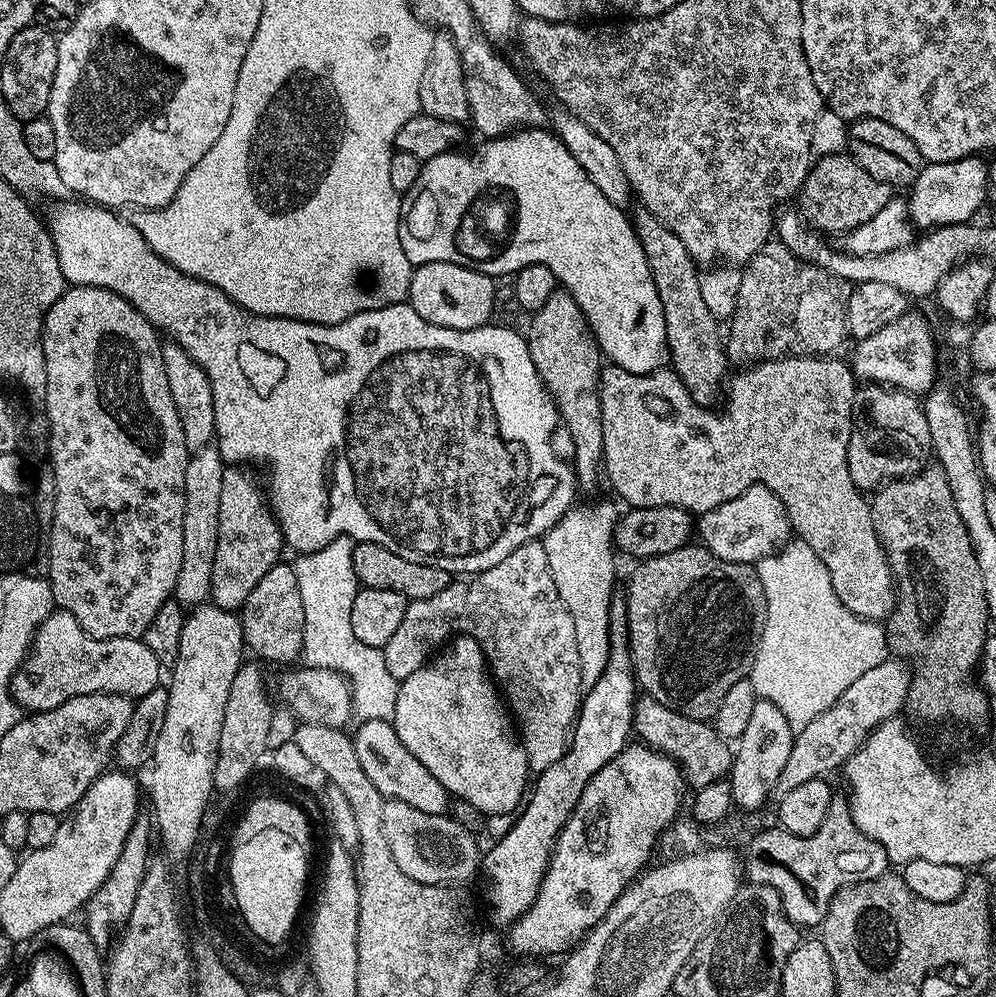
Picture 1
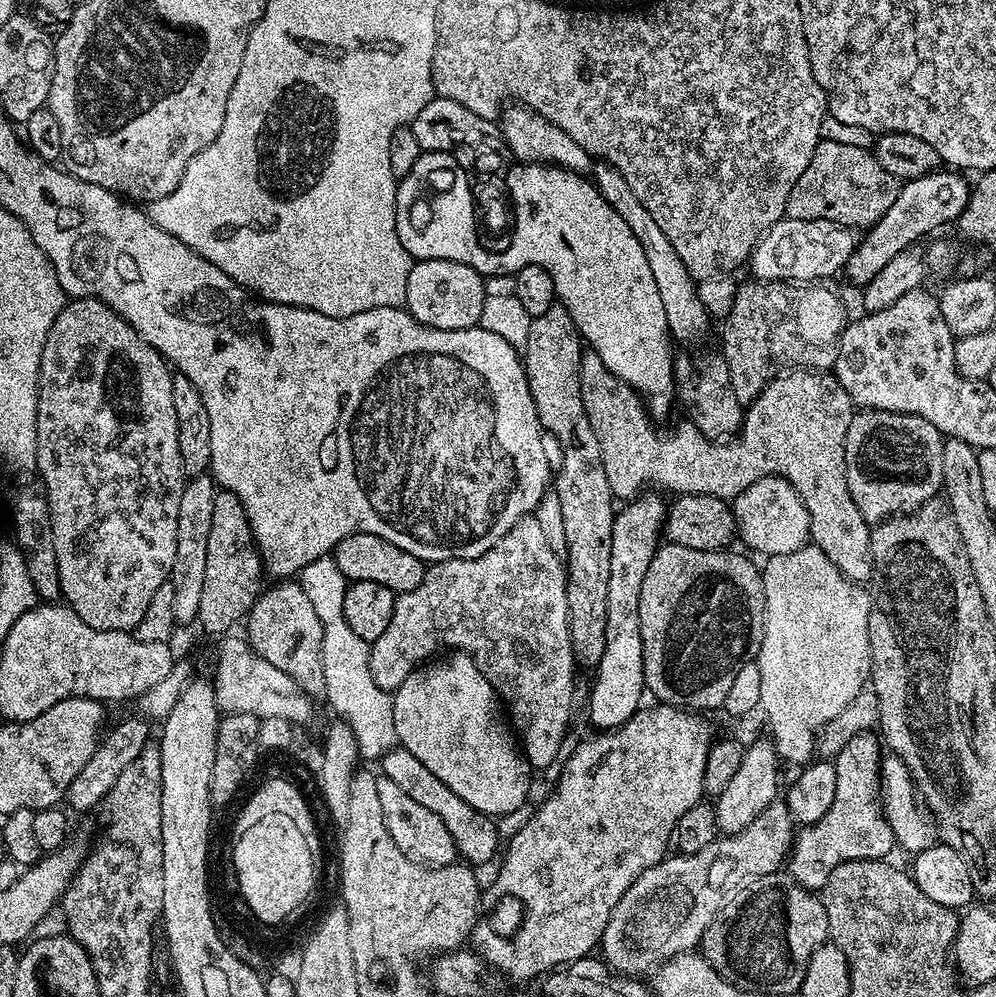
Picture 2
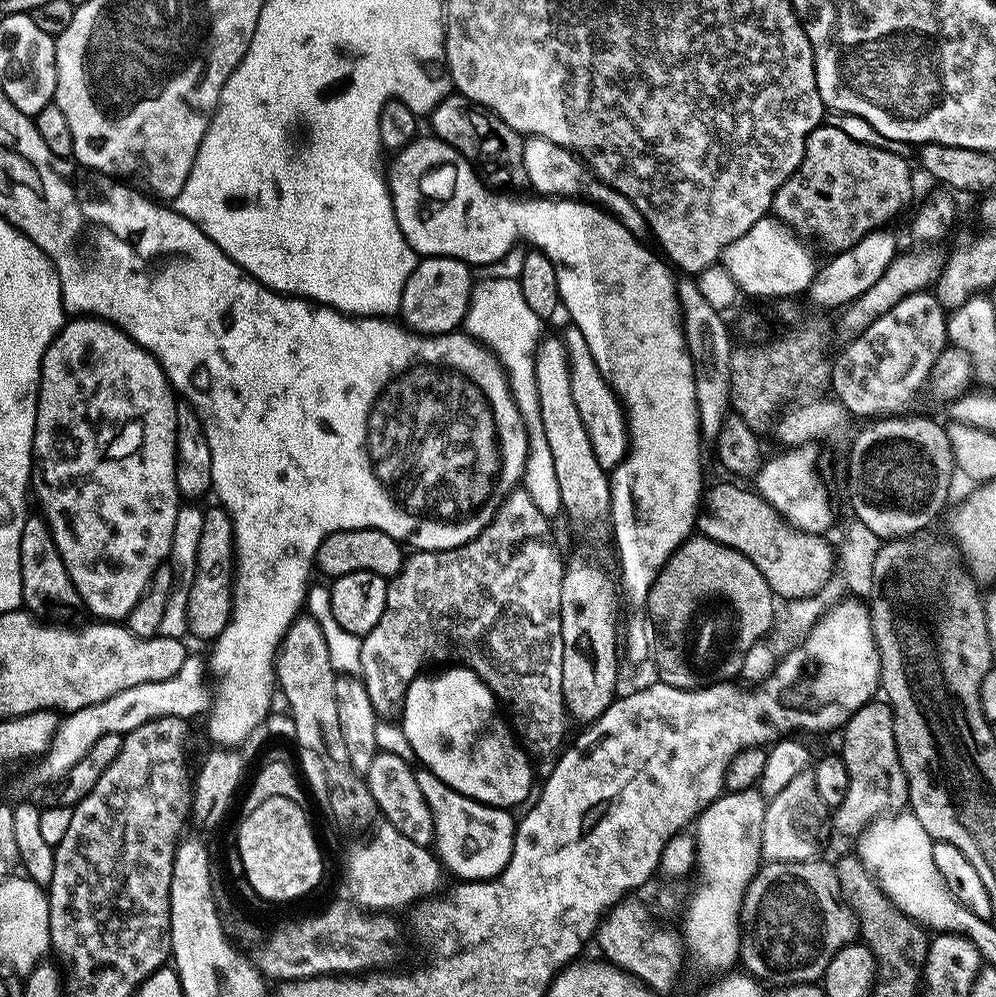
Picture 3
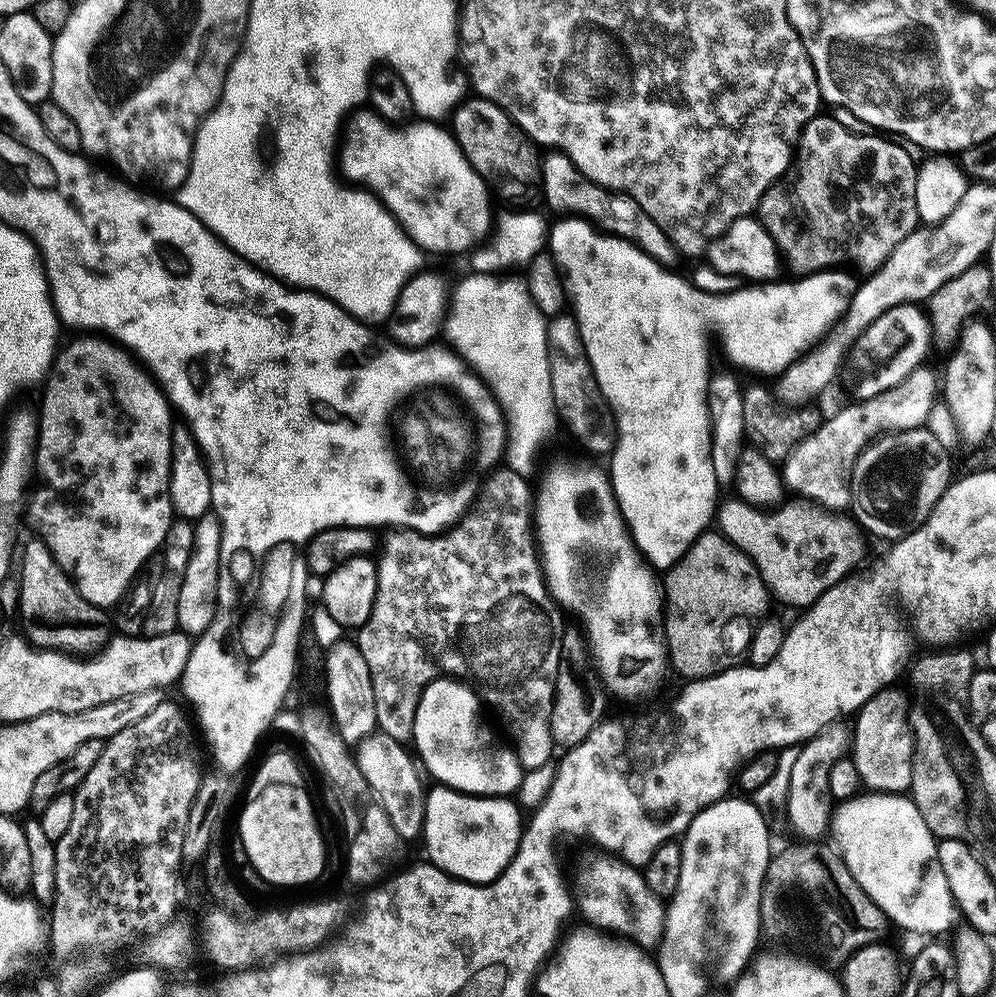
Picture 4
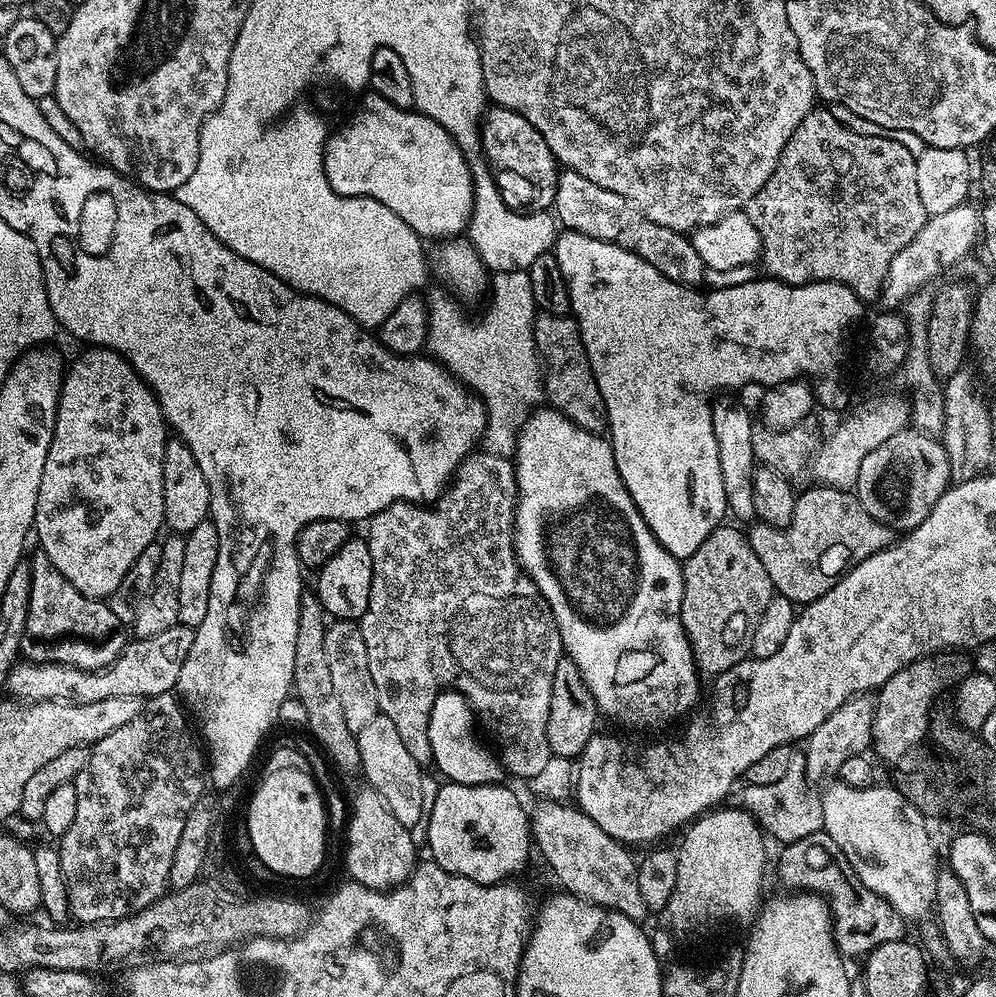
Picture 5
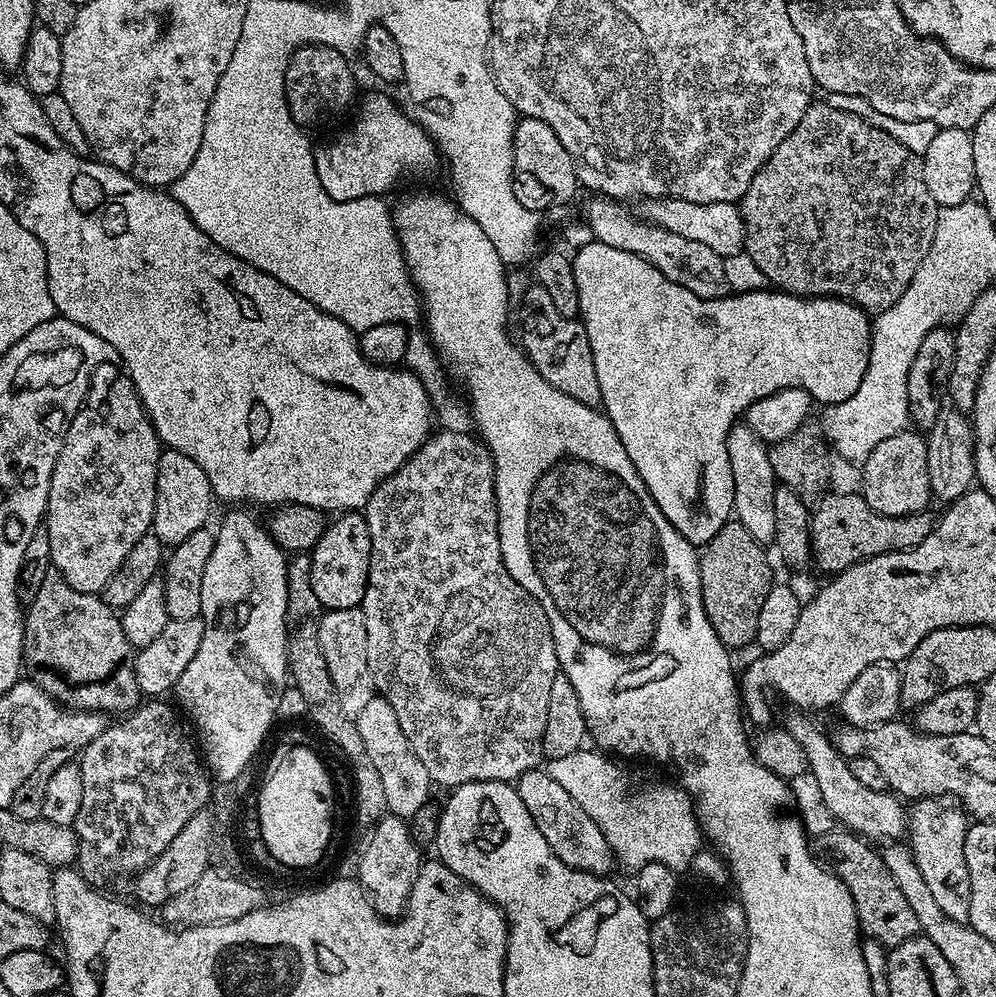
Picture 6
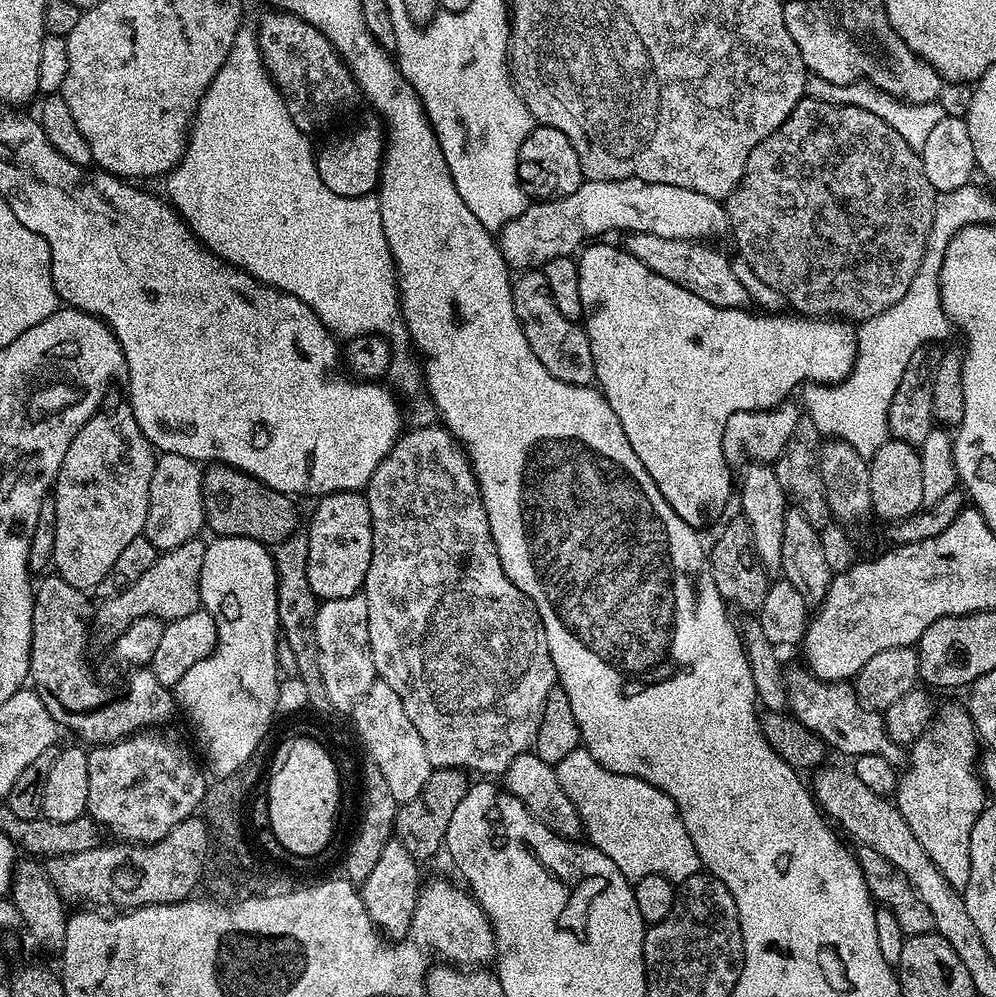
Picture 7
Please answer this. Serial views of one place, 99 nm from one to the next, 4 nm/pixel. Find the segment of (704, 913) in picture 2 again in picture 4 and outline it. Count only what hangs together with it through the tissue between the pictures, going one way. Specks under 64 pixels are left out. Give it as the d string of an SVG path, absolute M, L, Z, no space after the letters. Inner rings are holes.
M840 726L825 728L819 736L807 741L800 748L798 760L791 764L786 772L787 801L786 811L788 810L788 824L797 832L799 839L804 842L816 842L821 839L823 832L827 833L830 828L830 821L833 817L834 801L828 793L828 774L830 766L834 762L845 759L846 756L846 732Z

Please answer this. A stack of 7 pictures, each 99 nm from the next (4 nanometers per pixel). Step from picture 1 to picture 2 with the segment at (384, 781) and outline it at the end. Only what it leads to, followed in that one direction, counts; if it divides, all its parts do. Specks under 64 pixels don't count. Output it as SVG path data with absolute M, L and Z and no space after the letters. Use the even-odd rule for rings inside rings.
M397 746L391 752L387 752L382 758L383 764L383 775L387 779L398 782L398 786L402 786L402 790L406 790L406 794L410 794L410 798L414 798L414 802L426 806L426 810L438 814L438 818L442 818L442 822L446 822L446 830L450 830L450 838L454 838L457 853L469 865L484 864L495 854L498 833L496 820L493 817L487 816L485 812L474 810L474 806L470 806L470 802L458 798L458 794L454 794L454 790L450 790L442 781L434 778L434 774L430 774L430 770L426 770L426 766L422 766L422 762L418 762L418 758L414 758L414 754L410 754L402 747Z

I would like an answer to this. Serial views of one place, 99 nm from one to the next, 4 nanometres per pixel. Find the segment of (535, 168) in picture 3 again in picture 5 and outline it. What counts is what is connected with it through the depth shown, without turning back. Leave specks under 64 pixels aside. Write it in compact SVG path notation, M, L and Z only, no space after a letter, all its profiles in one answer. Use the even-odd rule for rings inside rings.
M561 171L556 183L556 193L552 203L554 216L567 231L581 232L590 238L598 238L602 242L616 244L620 248L633 252L642 258L654 270L658 270L675 284L700 286L704 284L704 259L685 233L675 232L666 226L658 226L634 206L622 194L614 194L614 190L606 190L606 186L598 186L598 182L590 182L590 178L582 178L577 172Z

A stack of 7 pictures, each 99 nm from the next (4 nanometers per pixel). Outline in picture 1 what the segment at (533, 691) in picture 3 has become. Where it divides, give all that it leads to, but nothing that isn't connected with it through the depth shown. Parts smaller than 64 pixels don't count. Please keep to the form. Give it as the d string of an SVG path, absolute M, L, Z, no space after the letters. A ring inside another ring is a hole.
M531 540L518 546L510 554L506 554L506 558L498 562L498 566L490 566L486 571L467 578L453 579L446 590L438 590L434 598L409 600L406 615L394 633L394 638L390 638L390 642L386 642L382 650L386 670L390 670L390 674L394 674L398 682L410 678L414 670L427 664L433 653L457 634L472 636L474 642L478 642L490 675L510 709L520 742L524 745L529 769L539 774L546 770L546 766L554 766L554 762L558 762L558 758L562 758L562 754L568 749L572 726L580 711L582 674L574 619L559 597L540 540Z

